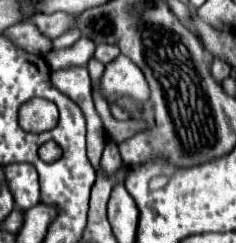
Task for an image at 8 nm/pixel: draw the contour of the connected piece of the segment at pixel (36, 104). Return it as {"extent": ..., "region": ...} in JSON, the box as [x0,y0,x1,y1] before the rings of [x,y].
{"extent":[19,98,57,132],"region":[[[31,98],[19,108],[19,126],[25,132],[47,132],[57,126],[57,106],[45,98]]]}

